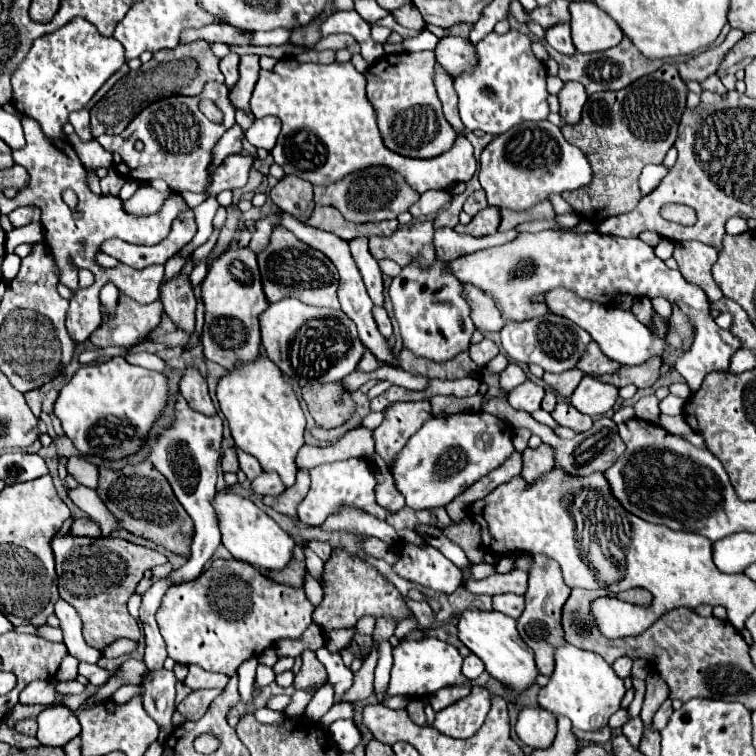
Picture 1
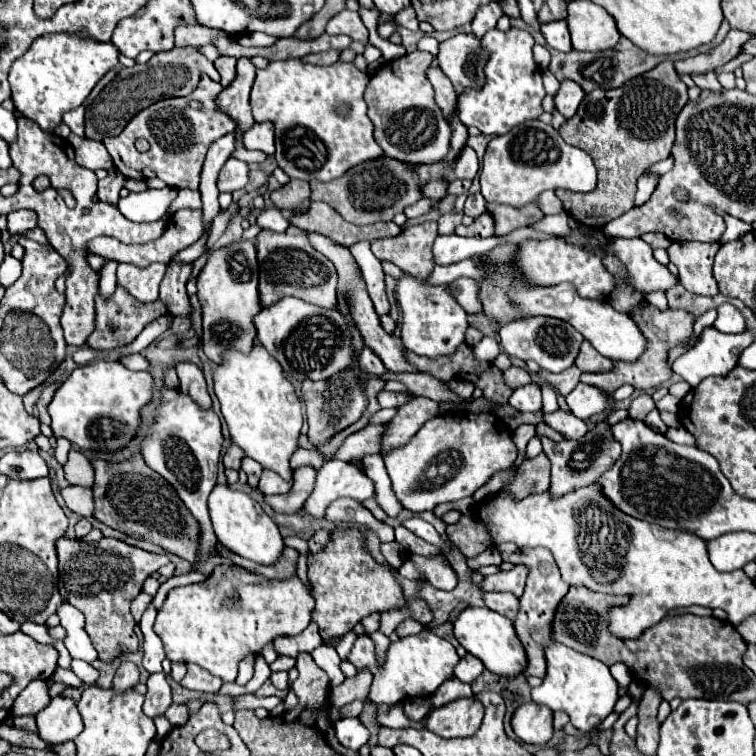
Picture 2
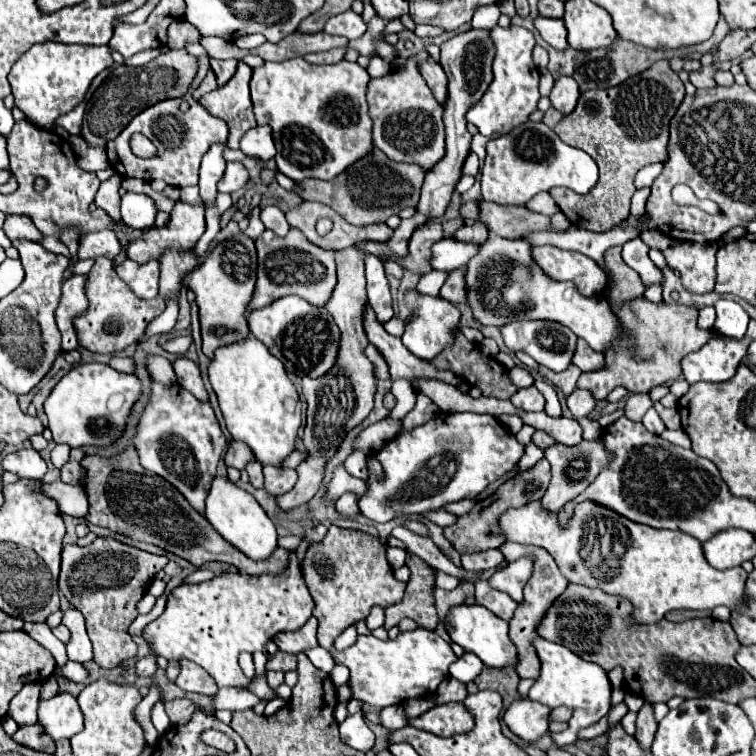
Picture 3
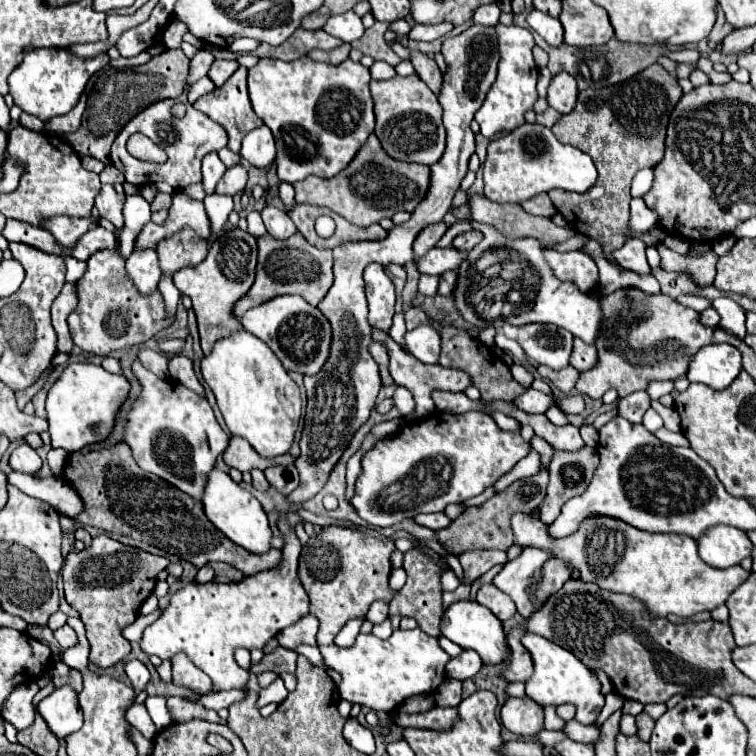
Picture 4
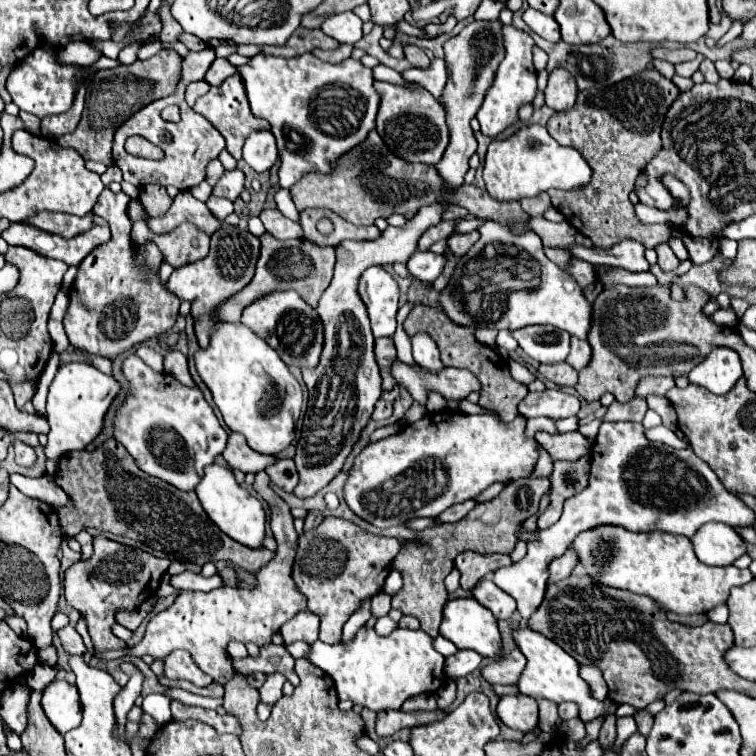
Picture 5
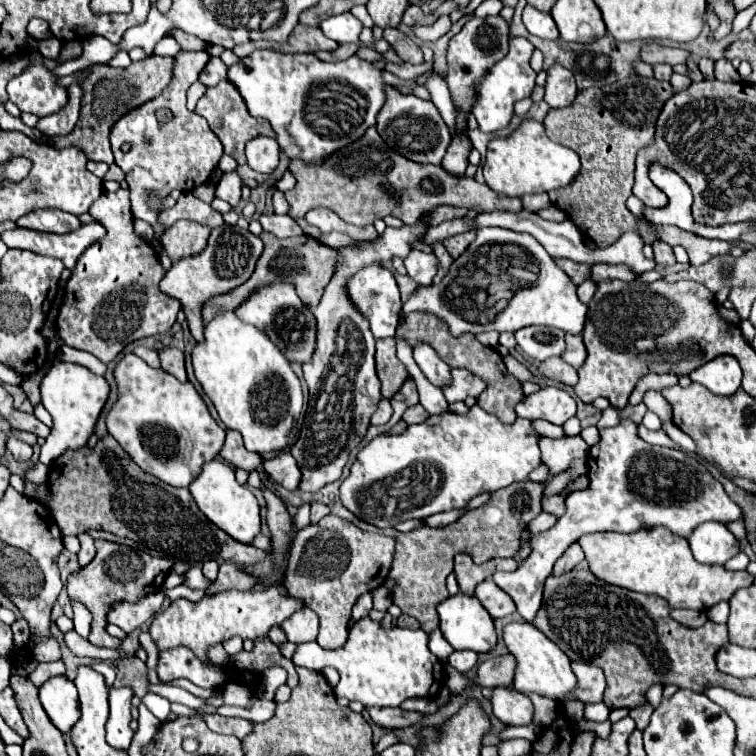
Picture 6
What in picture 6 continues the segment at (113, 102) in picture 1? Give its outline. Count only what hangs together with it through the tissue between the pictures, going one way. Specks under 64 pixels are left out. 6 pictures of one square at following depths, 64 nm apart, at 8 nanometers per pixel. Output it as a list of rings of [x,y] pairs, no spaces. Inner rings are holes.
[[[152,54],[146,60],[132,62],[130,68],[110,68],[110,66],[96,66],[92,74],[84,80],[84,100],[82,100],[82,110],[80,110],[80,120],[76,128],[66,134],[66,136],[56,136],[52,138],[52,144],[56,148],[68,148],[76,146],[82,148],[88,160],[94,162],[106,162],[114,164],[112,148],[110,148],[110,130],[112,126],[126,116],[130,110],[138,108],[140,104],[156,98],[162,94],[162,90],[168,88],[172,82],[172,72],[174,72],[174,56],[158,56]]]

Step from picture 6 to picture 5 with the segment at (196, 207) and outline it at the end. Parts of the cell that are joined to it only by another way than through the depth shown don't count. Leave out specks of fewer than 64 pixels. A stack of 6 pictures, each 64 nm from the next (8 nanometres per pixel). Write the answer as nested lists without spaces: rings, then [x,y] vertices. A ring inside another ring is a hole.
[[[180,192],[162,218],[150,218],[148,228],[154,234],[168,234],[182,222],[198,226],[208,236],[212,236],[220,228],[220,222],[210,214],[210,210],[206,210],[206,204],[196,200],[190,192]]]

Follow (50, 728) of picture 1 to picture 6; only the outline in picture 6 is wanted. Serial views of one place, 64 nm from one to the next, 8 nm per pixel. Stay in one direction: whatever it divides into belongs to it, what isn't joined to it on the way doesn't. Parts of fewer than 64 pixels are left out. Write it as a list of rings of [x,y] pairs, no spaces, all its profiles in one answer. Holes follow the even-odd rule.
[[[64,676],[50,678],[40,688],[40,702],[52,720],[52,724],[62,732],[68,734],[72,726],[80,720],[80,708],[78,708],[78,692],[74,682],[70,682]]]

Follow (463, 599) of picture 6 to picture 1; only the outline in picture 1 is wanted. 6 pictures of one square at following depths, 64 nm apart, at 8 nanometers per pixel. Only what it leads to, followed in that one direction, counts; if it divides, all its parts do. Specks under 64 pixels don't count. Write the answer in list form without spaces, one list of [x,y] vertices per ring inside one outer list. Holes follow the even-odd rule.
[[[468,610],[460,616],[458,636],[472,650],[472,654],[476,654],[484,662],[486,672],[492,678],[500,680],[508,690],[524,692],[532,684],[536,684],[538,670],[536,670],[536,662],[534,662],[534,652],[520,638],[518,630],[516,630],[516,620],[512,620],[510,616],[496,612],[496,610],[492,610],[492,612]]]

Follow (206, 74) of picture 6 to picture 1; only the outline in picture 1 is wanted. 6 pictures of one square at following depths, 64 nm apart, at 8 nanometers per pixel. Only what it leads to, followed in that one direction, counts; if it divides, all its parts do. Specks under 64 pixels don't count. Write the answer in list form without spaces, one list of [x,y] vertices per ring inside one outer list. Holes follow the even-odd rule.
[[[234,52],[228,54],[228,56],[224,56],[222,62],[220,62],[220,70],[226,76],[226,82],[224,84],[228,88],[232,88],[238,82],[238,64],[240,64],[240,56],[234,54]]]

